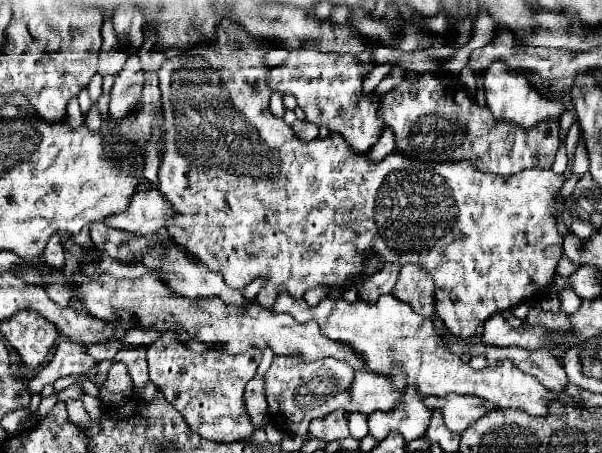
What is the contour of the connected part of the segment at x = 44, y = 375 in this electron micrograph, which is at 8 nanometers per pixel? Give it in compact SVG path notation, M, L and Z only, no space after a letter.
M66 340L66 342L56 346L52 360L28 380L28 392L40 394L46 384L56 382L60 376L68 376L68 374L80 376L86 370L90 370L94 364L96 364L96 360L86 354L84 344Z

